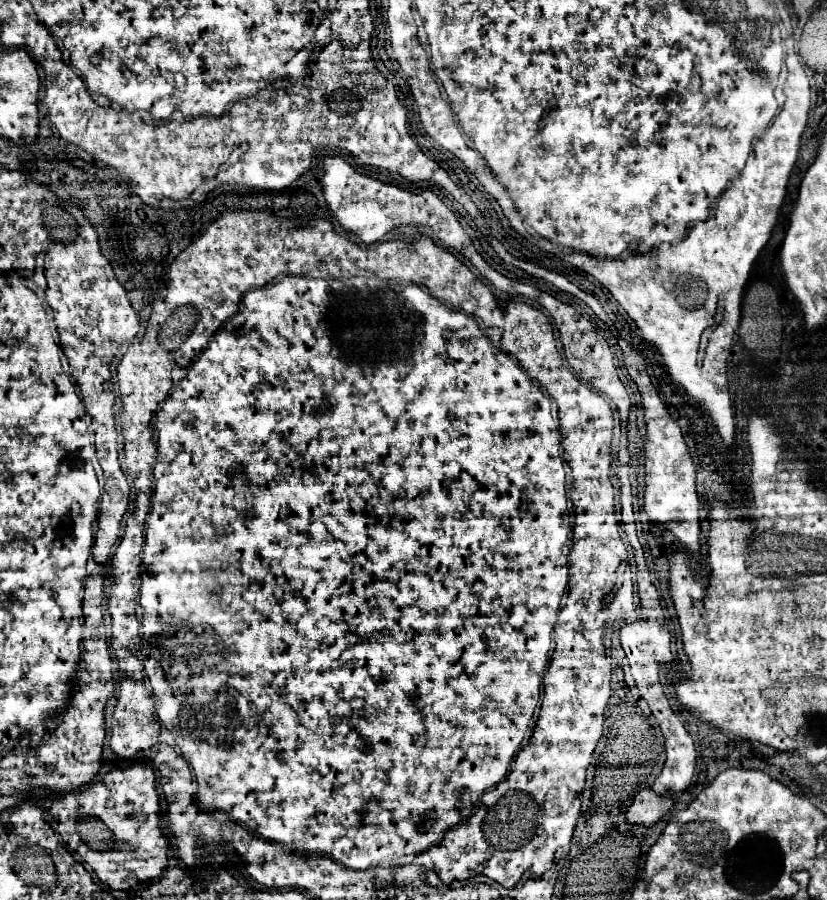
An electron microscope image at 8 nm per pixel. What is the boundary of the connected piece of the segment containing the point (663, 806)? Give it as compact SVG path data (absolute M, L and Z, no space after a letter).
M651 787L637 793L631 807L627 809L627 821L639 825L655 825L673 807L673 795L659 795Z

